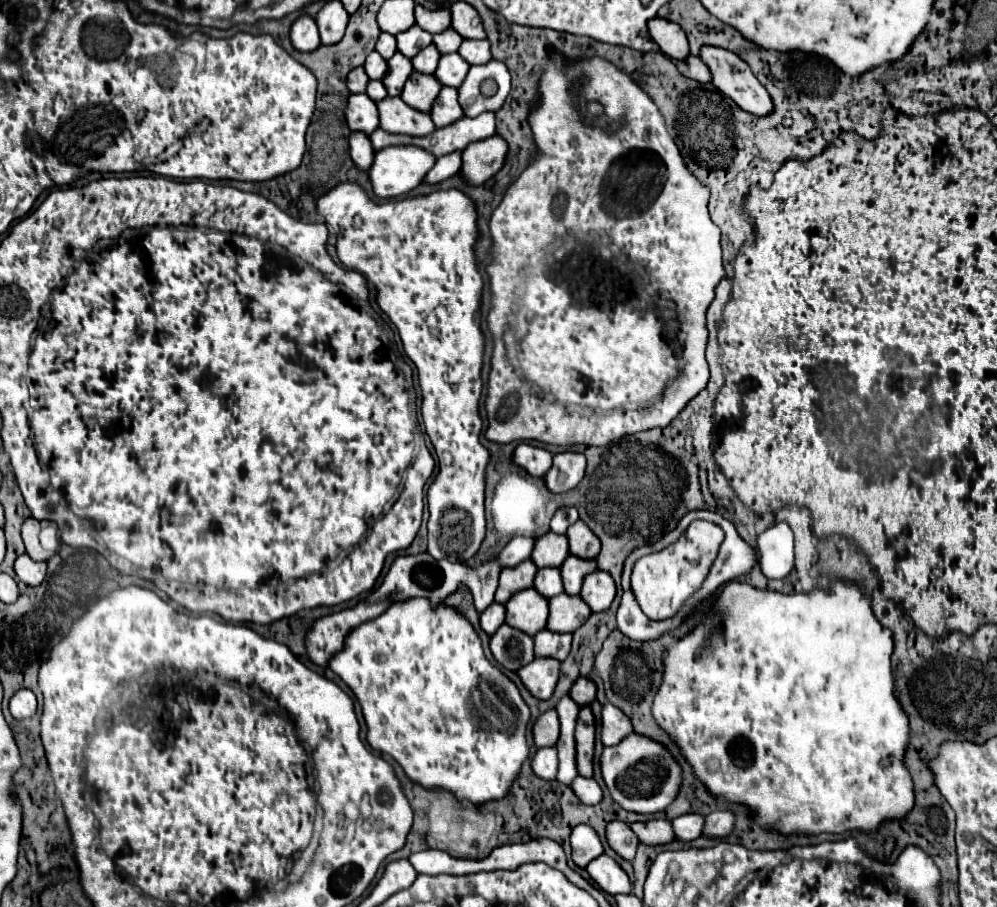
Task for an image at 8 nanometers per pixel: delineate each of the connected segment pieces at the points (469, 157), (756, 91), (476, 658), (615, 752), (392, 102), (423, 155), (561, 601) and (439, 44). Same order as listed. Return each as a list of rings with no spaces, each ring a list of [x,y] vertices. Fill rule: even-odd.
[[[498,134],[490,136],[490,140],[474,142],[462,154],[462,174],[470,184],[482,184],[502,168],[506,152],[506,140]]]
[[[702,46],[700,48],[700,60],[708,66],[708,70],[712,74],[712,84],[722,94],[726,94],[728,98],[732,98],[742,110],[748,110],[750,114],[758,114],[758,116],[764,116],[764,114],[772,112],[774,106],[772,106],[772,100],[770,100],[766,88],[756,80],[756,76],[752,74],[750,66],[740,56],[736,56],[730,50],[718,48],[718,46]]]
[[[408,598],[402,602],[394,602],[378,618],[372,618],[352,628],[344,640],[344,648],[330,658],[328,666],[350,686],[354,696],[360,700],[368,728],[368,744],[374,750],[390,754],[414,784],[420,784],[428,790],[444,788],[452,792],[458,800],[468,800],[476,806],[508,796],[512,784],[520,774],[522,764],[528,760],[530,754],[526,744],[526,726],[530,720],[530,710],[522,700],[518,686],[506,674],[502,674],[498,666],[486,660],[482,640],[462,612],[458,612],[452,606],[446,606],[444,602],[432,608],[432,602],[428,598]],[[480,678],[488,680],[492,686],[502,690],[508,696],[508,702],[514,708],[518,708],[520,720],[514,734],[506,736],[498,730],[486,730],[478,718],[472,716],[470,694],[472,698],[472,688],[478,684]]]
[[[628,734],[620,744],[608,746],[600,758],[604,782],[614,798],[622,808],[640,812],[640,814],[656,814],[666,810],[680,794],[682,788],[682,768],[670,754],[670,750],[644,736],[644,734]]]
[[[388,96],[386,100],[380,100],[378,112],[380,112],[380,126],[386,132],[426,136],[436,128],[428,112],[410,108],[400,96]]]
[[[386,146],[376,152],[370,180],[378,198],[392,198],[416,188],[434,166],[436,156],[420,146]]]
[[[560,594],[560,596],[550,598],[548,602],[550,602],[548,628],[554,632],[574,632],[592,614],[590,606],[580,596]]]
[[[448,28],[446,32],[440,32],[434,36],[434,44],[436,48],[440,50],[440,54],[450,54],[450,52],[456,52],[462,44],[462,36],[454,30],[454,28]]]

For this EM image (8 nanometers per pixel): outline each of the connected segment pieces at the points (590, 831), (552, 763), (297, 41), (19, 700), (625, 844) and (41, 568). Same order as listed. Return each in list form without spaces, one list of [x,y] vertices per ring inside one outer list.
[[[580,824],[572,830],[570,844],[572,844],[572,860],[580,868],[588,866],[594,858],[598,858],[604,852],[602,842],[598,838],[598,832],[586,824]]]
[[[554,746],[540,748],[532,760],[532,770],[544,780],[554,780],[558,774],[558,750]]]
[[[308,14],[300,16],[292,24],[290,40],[292,40],[294,48],[298,48],[302,52],[312,52],[314,48],[318,48],[320,46],[320,34],[318,34],[318,26],[316,26],[314,18]]]
[[[18,690],[12,698],[10,698],[10,714],[16,720],[28,720],[36,714],[36,706],[38,700],[34,696],[32,690]]]
[[[620,820],[610,822],[606,826],[606,838],[616,854],[620,854],[626,860],[634,860],[638,848],[638,836],[632,832],[632,828],[626,822]]]
[[[28,554],[18,556],[14,570],[18,578],[30,586],[38,586],[46,578],[46,562],[34,562]]]

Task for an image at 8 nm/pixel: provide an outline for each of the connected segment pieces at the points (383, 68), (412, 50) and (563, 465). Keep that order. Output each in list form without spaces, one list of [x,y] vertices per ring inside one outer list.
[[[374,50],[374,52],[366,58],[364,68],[366,68],[366,74],[368,74],[372,80],[382,80],[382,78],[386,76],[386,72],[388,72],[388,62]]]
[[[414,24],[408,30],[396,34],[396,40],[398,40],[398,50],[404,56],[412,58],[414,54],[418,54],[422,48],[426,48],[432,42],[432,34],[422,30],[418,24]]]
[[[562,452],[554,456],[554,464],[550,472],[546,472],[544,480],[552,492],[566,492],[578,486],[578,482],[586,474],[586,456],[580,452]]]

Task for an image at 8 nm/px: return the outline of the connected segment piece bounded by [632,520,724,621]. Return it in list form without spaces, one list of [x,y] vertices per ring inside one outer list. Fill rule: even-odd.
[[[696,520],[688,526],[688,530],[680,536],[678,542],[674,542],[672,546],[660,552],[644,556],[634,564],[632,590],[642,612],[650,620],[666,620],[666,618],[676,616],[676,612],[686,604],[686,600],[694,596],[698,588],[702,588],[712,568],[712,562],[718,556],[722,536],[724,532],[716,524]]]

